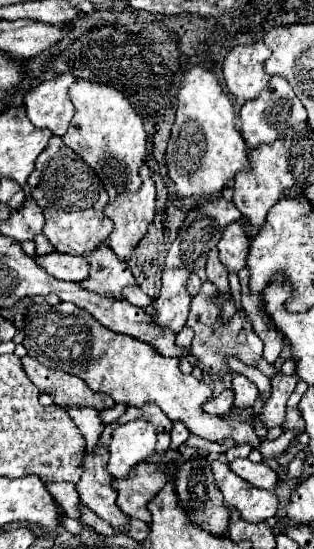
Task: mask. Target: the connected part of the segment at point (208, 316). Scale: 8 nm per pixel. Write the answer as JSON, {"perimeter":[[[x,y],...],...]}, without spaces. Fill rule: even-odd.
{"perimeter":[[[204,281],[200,293],[194,295],[194,299],[192,299],[190,315],[186,321],[188,327],[192,327],[196,333],[192,339],[192,353],[196,355],[196,359],[200,359],[200,369],[202,369],[204,377],[208,373],[212,379],[220,379],[226,375],[226,371],[228,371],[226,357],[230,357],[230,355],[238,357],[246,365],[254,365],[262,357],[262,341],[254,333],[252,323],[246,319],[246,313],[242,309],[236,309],[234,317],[224,323],[224,321],[220,321],[222,319],[222,311],[220,311],[222,303],[224,303],[224,295],[218,293],[216,285],[210,281]]]}

